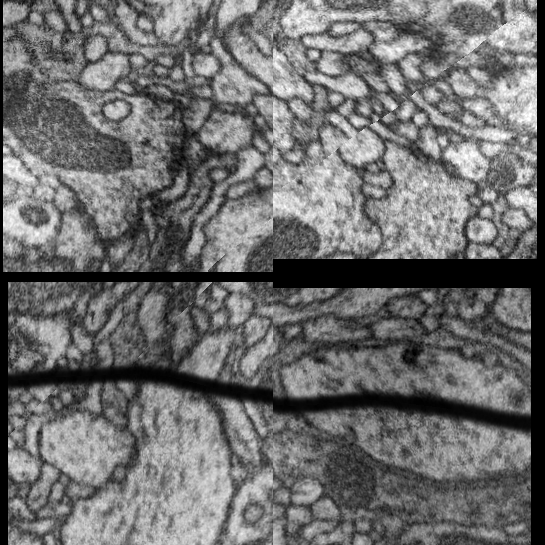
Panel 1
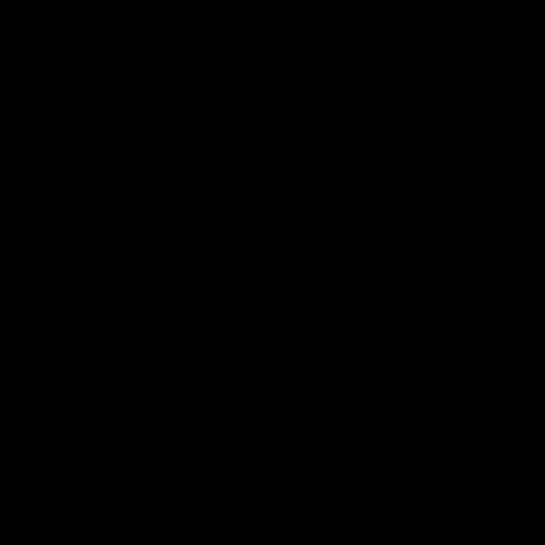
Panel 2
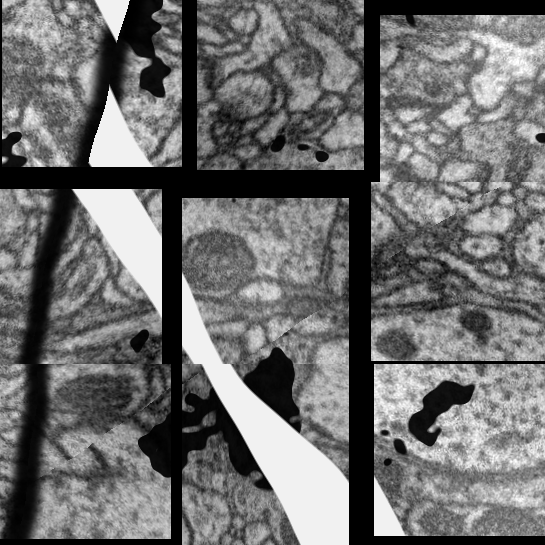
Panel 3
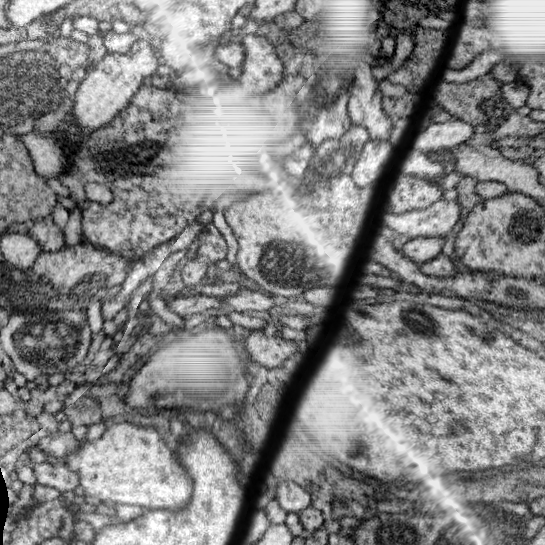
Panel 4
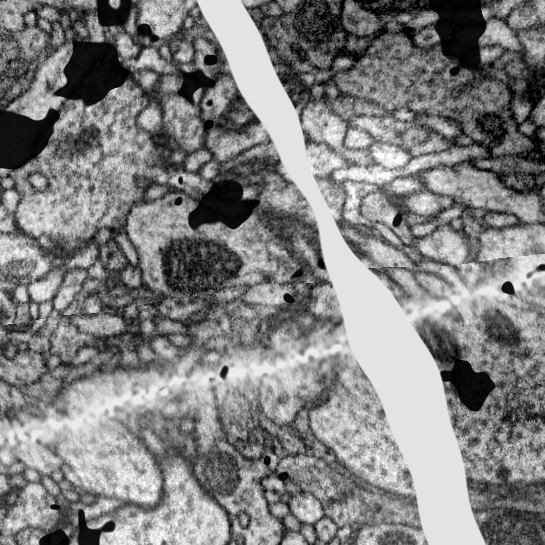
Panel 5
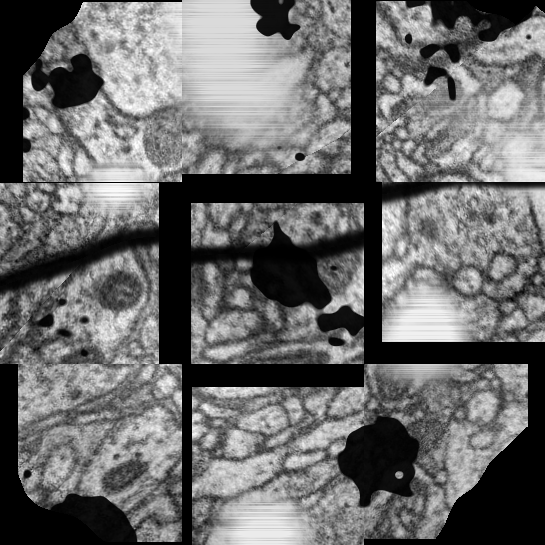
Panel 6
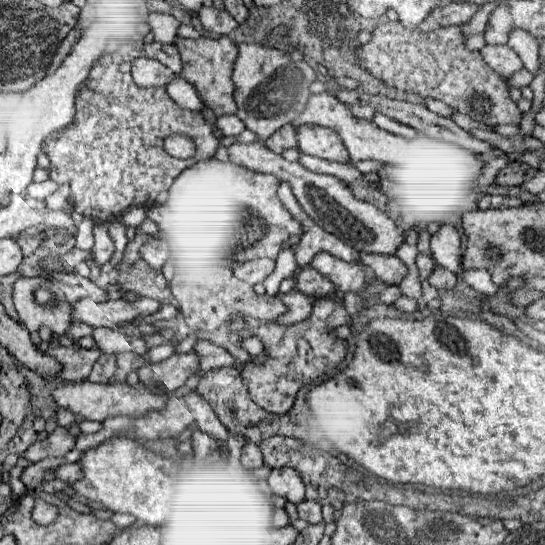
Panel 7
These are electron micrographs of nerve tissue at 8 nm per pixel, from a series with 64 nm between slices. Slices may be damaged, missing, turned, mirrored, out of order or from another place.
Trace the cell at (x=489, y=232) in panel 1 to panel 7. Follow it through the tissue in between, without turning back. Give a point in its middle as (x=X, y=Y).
(x=445, y=246)

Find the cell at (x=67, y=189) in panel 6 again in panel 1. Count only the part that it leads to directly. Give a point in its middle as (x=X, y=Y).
(x=307, y=491)

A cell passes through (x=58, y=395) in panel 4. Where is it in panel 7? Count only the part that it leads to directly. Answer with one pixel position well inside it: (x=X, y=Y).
(x=77, y=364)

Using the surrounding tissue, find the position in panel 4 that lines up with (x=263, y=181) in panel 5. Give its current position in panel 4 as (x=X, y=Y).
(x=341, y=181)

